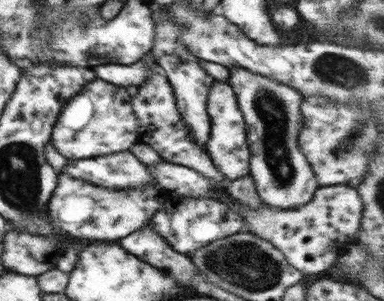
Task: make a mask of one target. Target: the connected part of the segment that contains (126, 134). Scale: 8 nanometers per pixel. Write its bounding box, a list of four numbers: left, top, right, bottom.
[52,78,139,160]

